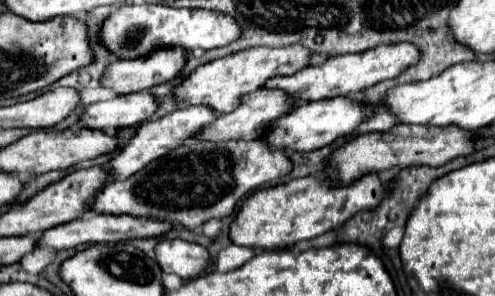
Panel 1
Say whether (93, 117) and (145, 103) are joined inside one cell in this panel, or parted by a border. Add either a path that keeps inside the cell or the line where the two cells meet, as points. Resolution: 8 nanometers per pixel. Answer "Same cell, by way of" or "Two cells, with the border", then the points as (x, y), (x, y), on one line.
Same cell, by way of (117, 110)

